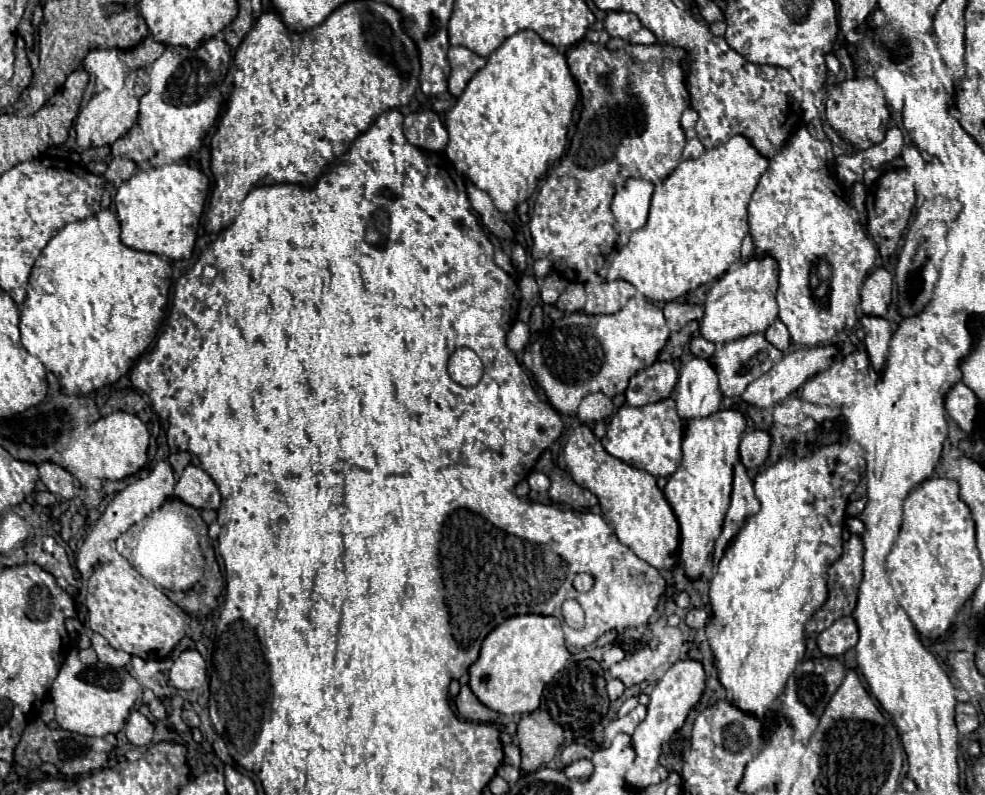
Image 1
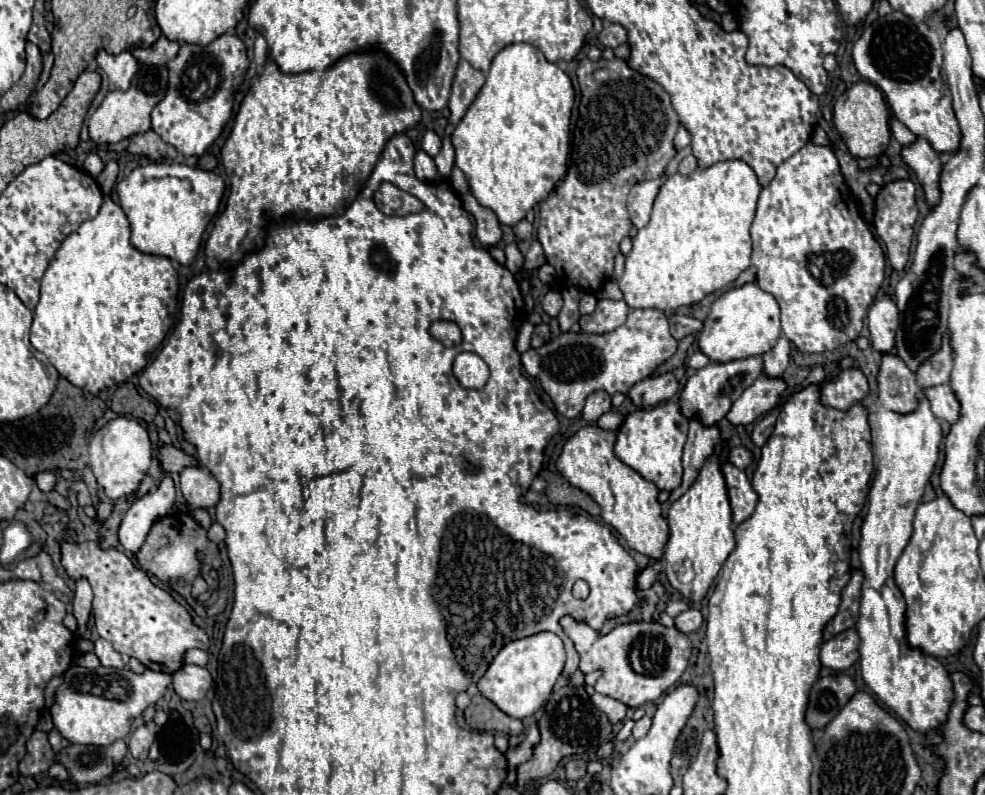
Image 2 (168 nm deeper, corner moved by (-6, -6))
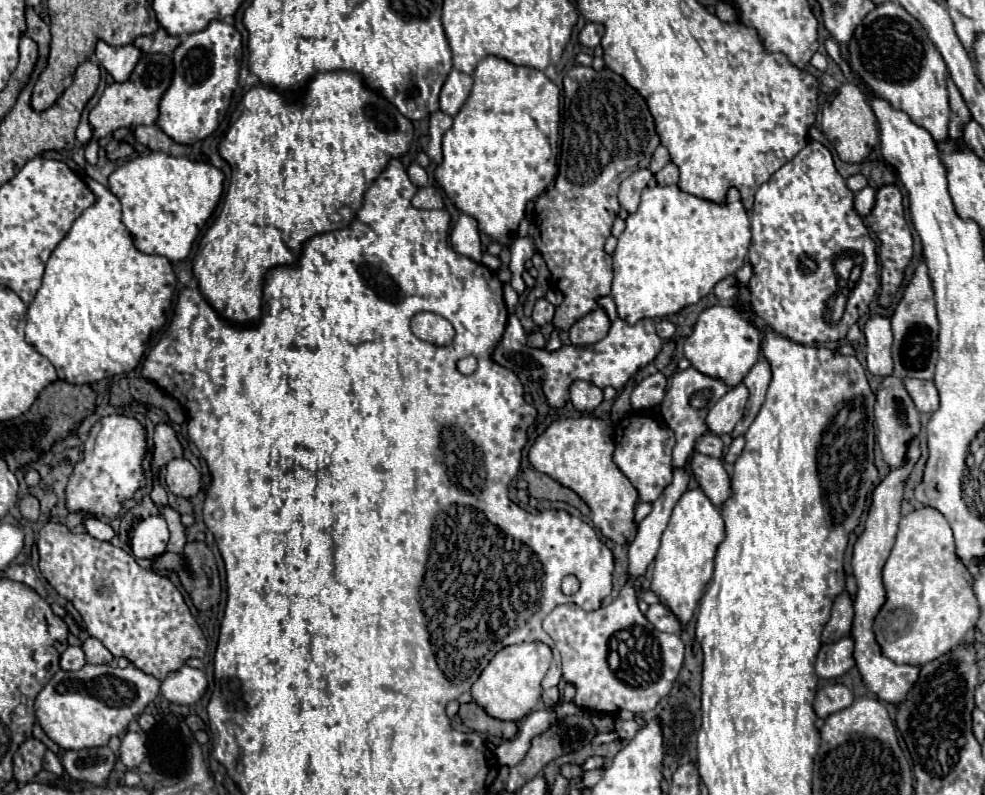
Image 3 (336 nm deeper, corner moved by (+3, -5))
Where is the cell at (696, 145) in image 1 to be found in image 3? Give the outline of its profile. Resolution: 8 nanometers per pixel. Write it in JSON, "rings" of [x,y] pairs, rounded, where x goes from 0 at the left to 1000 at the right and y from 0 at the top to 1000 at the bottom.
{"rings":[[[678,205],[674,213],[670,213],[666,218],[666,230],[668,233],[686,233],[688,230],[688,223],[690,223],[688,210],[684,205]]]}

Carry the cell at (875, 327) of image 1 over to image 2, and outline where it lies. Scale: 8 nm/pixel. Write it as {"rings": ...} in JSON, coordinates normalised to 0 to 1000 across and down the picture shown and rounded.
{"rings":[[[894,445],[892,458],[892,503],[901,516],[927,518],[931,511],[931,481],[929,470],[921,465],[919,455],[913,455],[911,445]]]}

